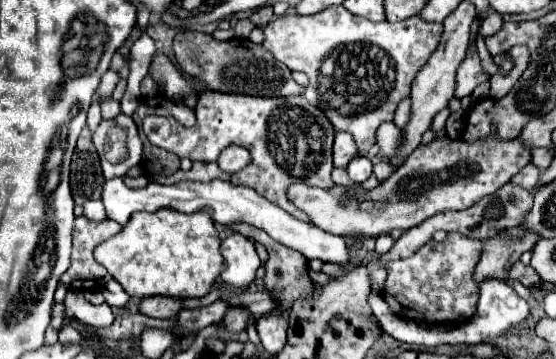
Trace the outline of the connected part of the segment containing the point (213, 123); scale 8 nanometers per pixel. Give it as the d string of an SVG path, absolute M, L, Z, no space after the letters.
M206 89L198 97L194 127L186 128L172 117L146 117L144 133L156 147L176 153L178 157L204 163L218 161L218 155L230 145L246 147L252 155L252 165L234 173L232 183L252 187L264 199L276 203L302 221L308 221L308 217L286 199L288 185L302 181L324 189L332 187L332 141L336 131L324 113L310 105L302 95L262 99Z

